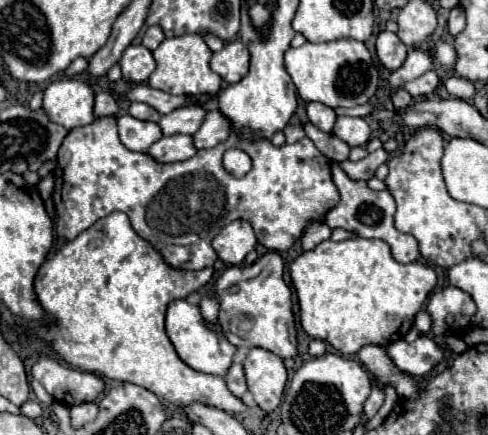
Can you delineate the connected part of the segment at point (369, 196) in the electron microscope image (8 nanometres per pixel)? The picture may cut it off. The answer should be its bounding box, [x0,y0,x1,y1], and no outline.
[325,164,419,264]

